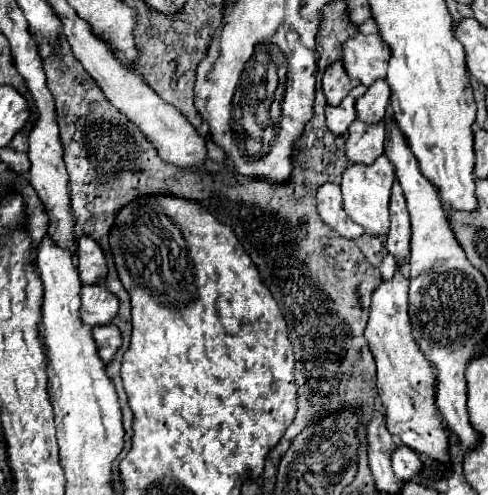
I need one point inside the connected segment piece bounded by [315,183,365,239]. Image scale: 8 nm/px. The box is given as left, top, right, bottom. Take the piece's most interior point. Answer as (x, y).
(329, 206)

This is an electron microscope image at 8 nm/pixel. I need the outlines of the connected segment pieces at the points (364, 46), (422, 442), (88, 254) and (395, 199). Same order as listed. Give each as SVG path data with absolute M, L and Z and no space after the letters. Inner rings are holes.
M357 33L341 45L341 63L351 79L361 81L365 87L383 79L387 73L389 49L379 33Z
M397 265L395 275L383 281L371 297L369 323L365 329L365 339L373 353L377 365L377 393L387 411L387 429L403 445L411 447L415 453L441 463L449 461L449 441L443 427L443 419L435 407L435 371L431 363L423 357L419 347L411 337L411 325L407 315L407 287L409 279L401 273Z
M87 235L77 241L77 267L83 285L103 285L107 277L107 261L101 247Z
M395 181L391 189L391 227L387 233L387 249L395 255L395 259L405 265L409 259L409 239L411 239L411 225L409 225L409 213L405 207L405 197L401 185Z

